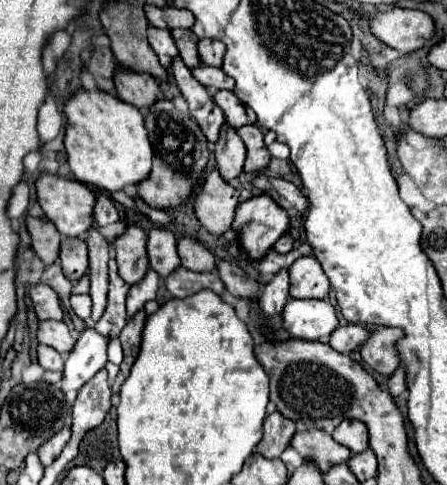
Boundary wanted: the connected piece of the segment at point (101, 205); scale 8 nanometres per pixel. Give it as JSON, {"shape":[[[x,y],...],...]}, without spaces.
{"shape":[[[96,193],[94,219],[96,219],[96,221],[98,221],[98,225],[102,225],[102,227],[118,221],[118,211],[116,211],[114,203],[112,203],[106,195],[102,195],[102,193]]]}

